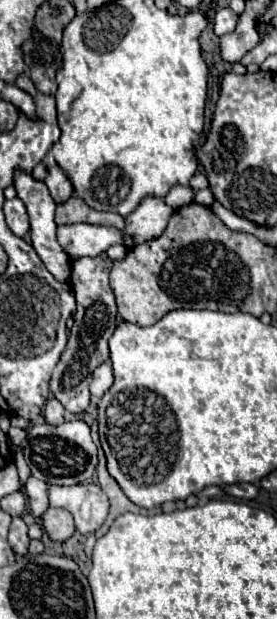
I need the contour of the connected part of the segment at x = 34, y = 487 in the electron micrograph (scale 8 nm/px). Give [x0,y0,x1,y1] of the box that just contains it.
[26,477,50,519]

